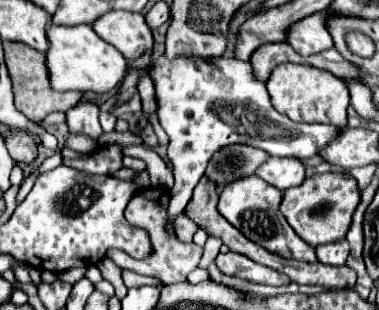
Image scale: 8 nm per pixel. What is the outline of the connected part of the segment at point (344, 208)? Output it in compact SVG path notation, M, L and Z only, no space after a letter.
M322 173L308 177L302 185L286 189L280 203L280 211L290 227L312 247L338 241L350 227L354 209L360 203L360 191L356 179L350 173Z

